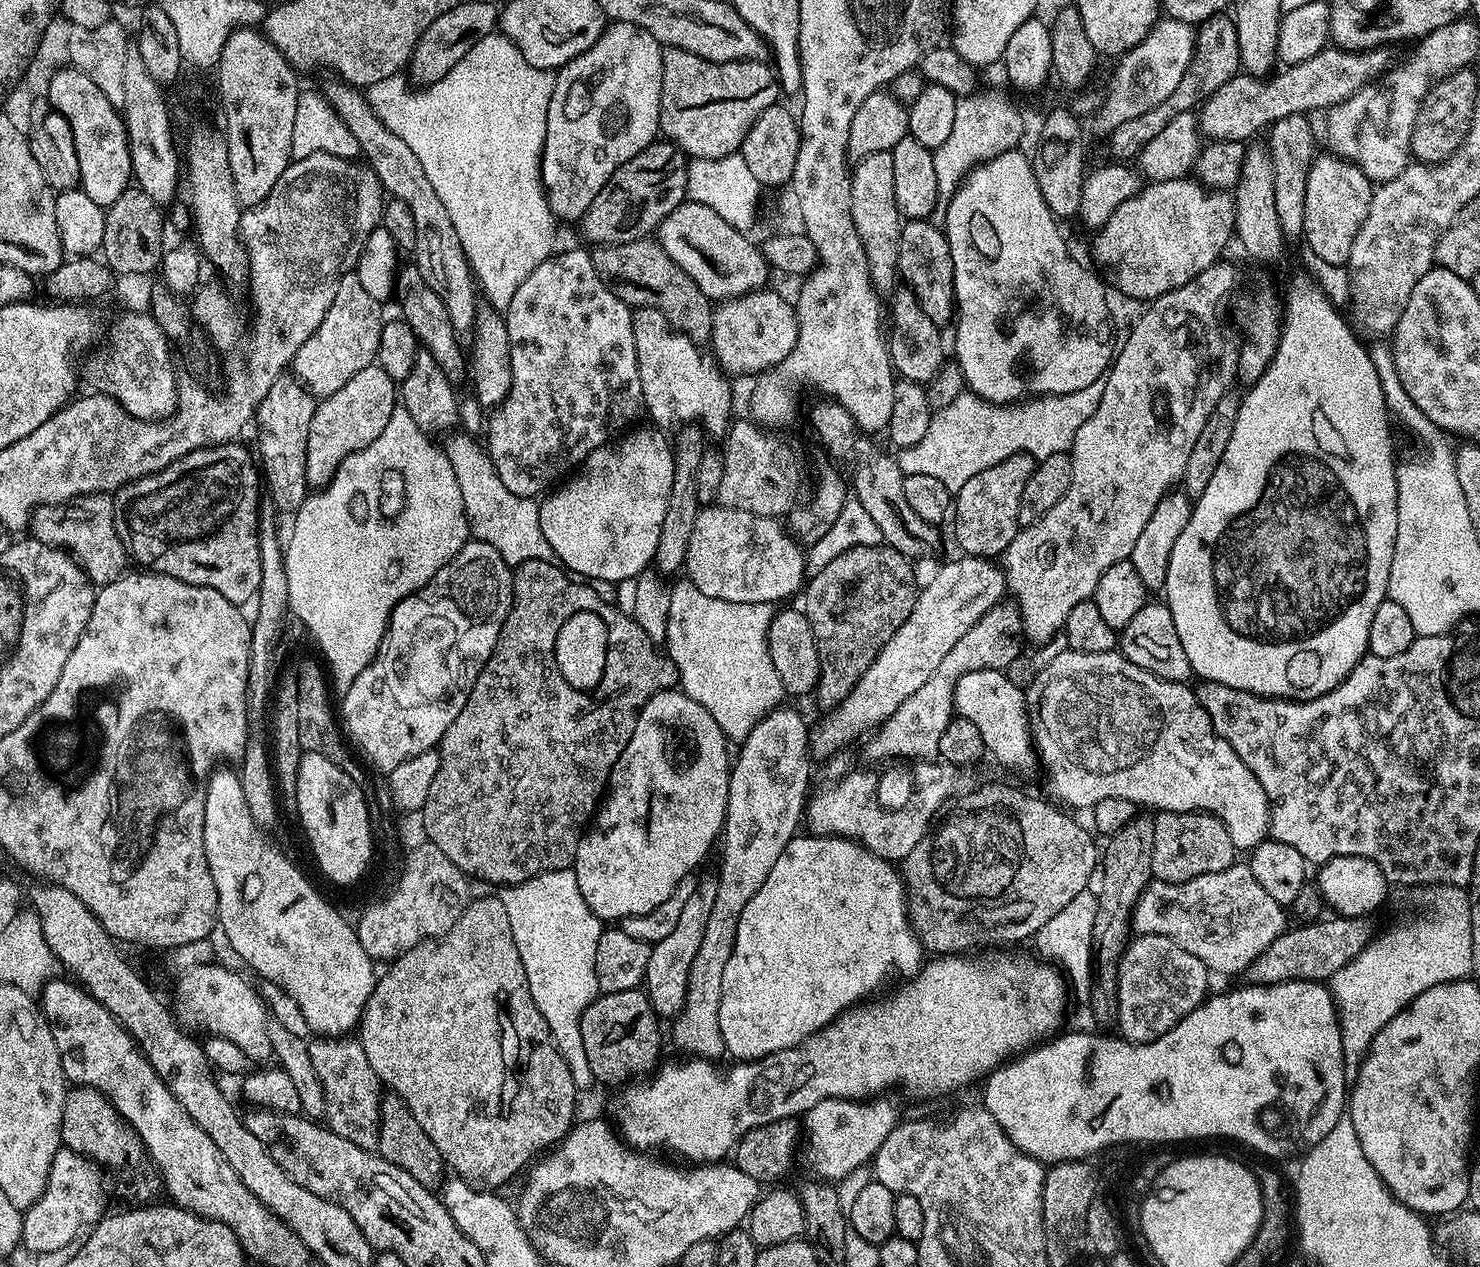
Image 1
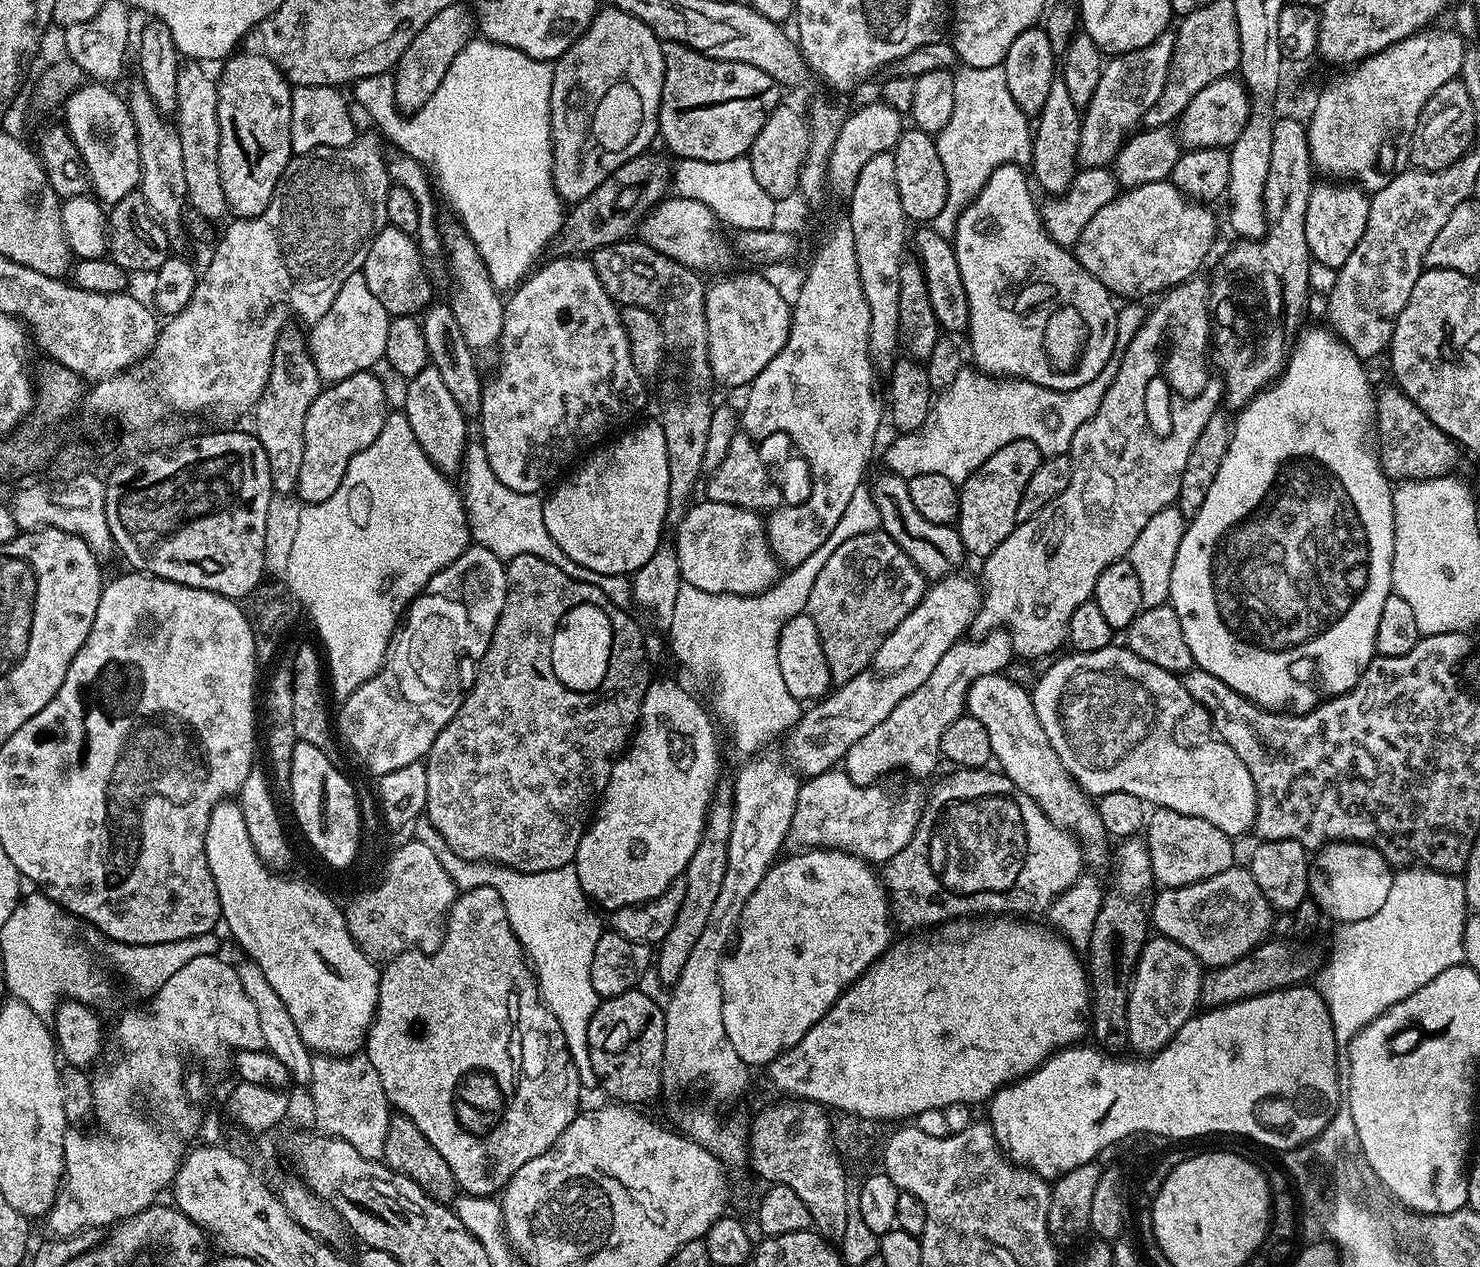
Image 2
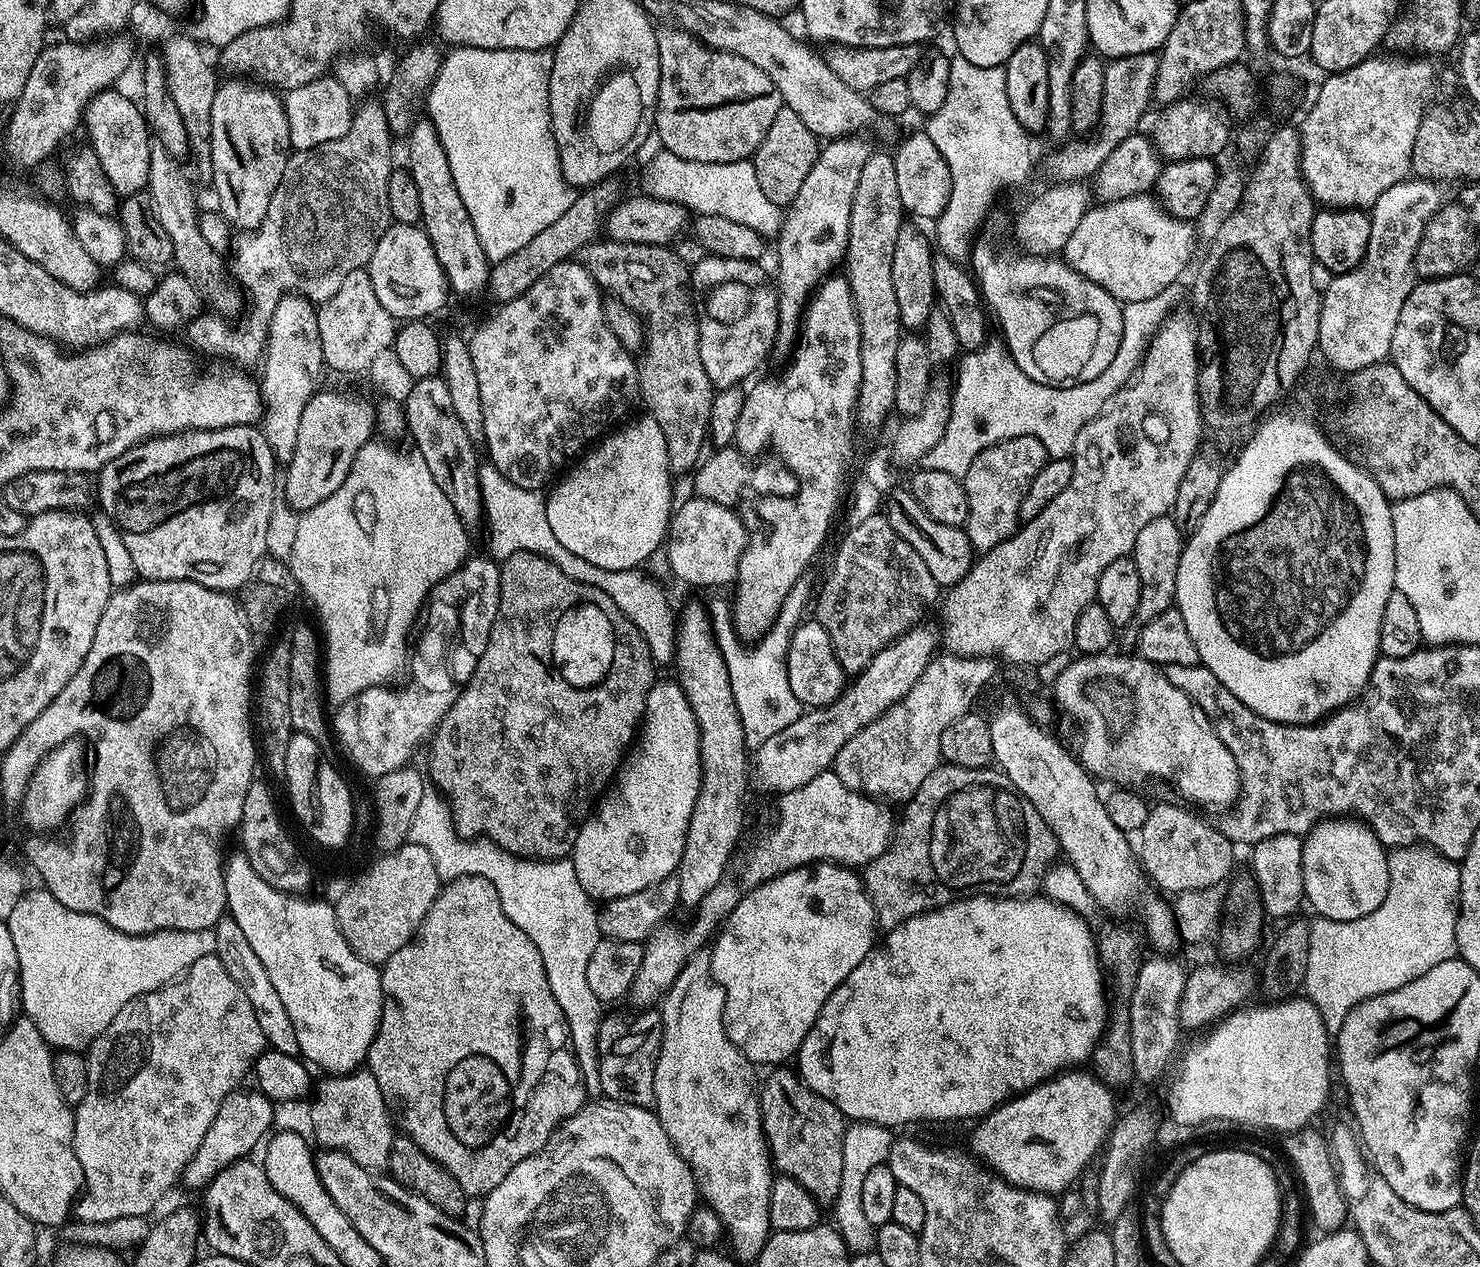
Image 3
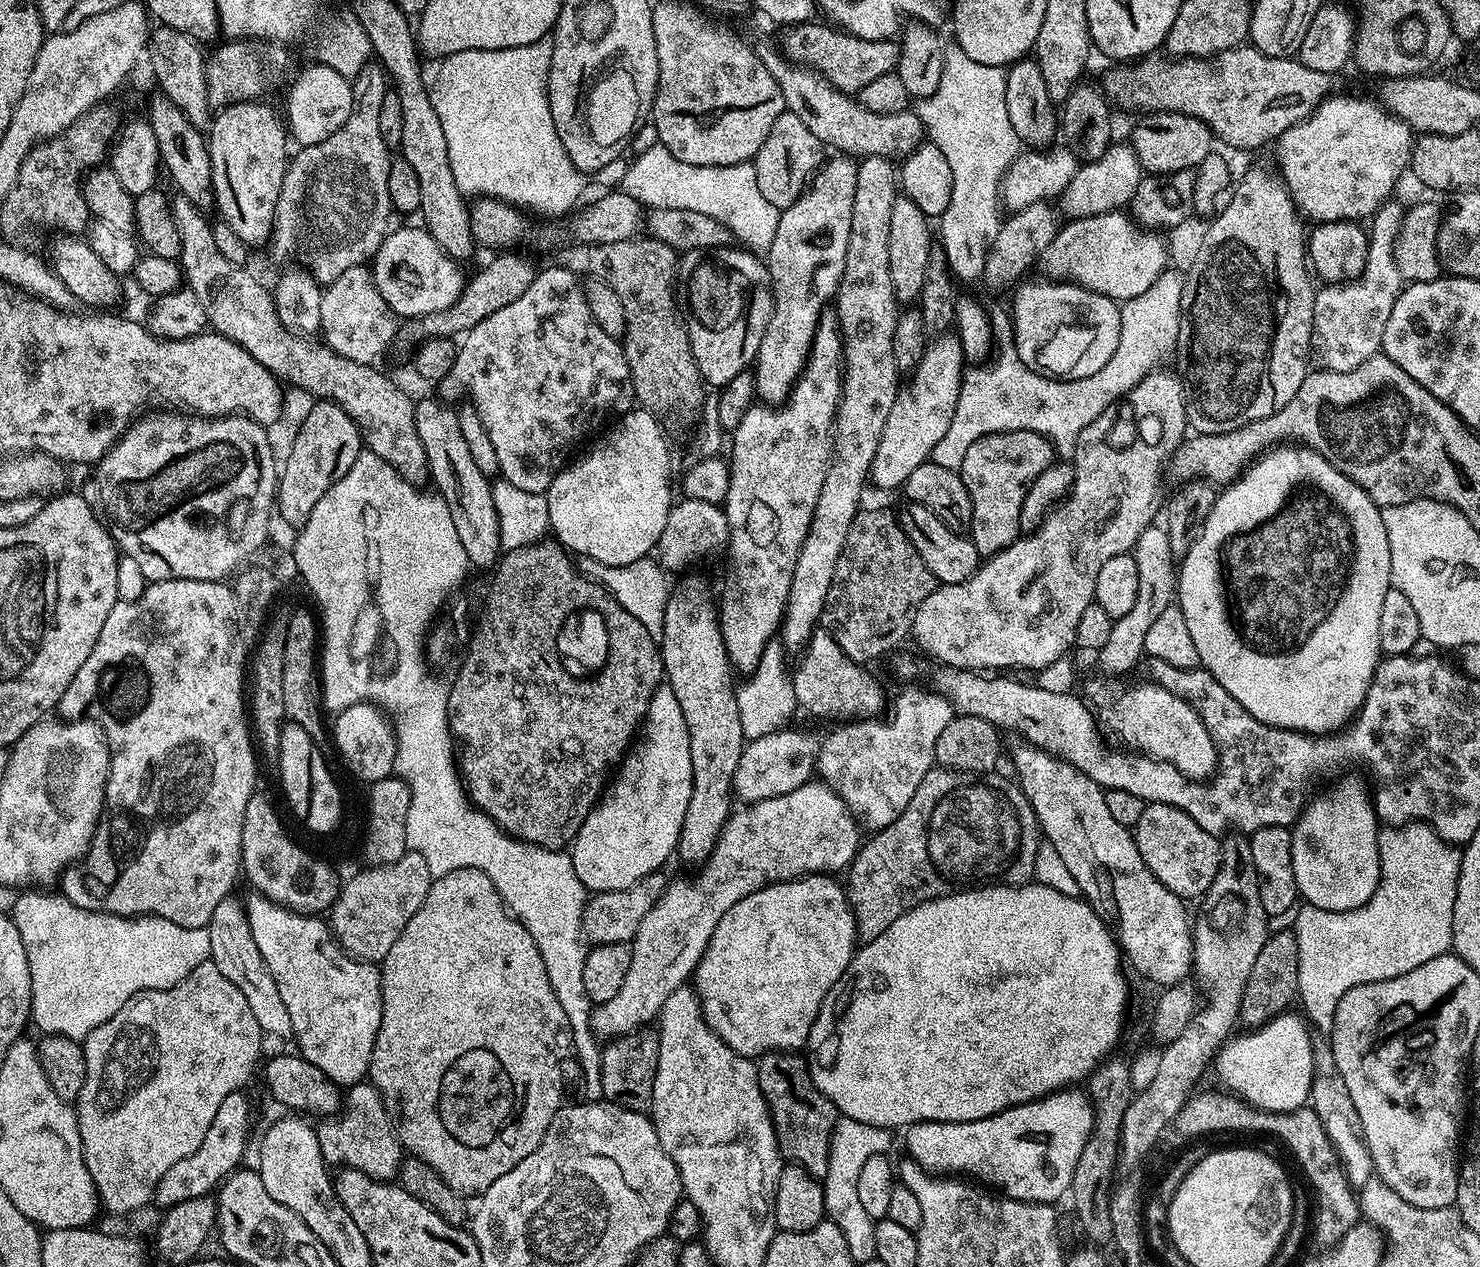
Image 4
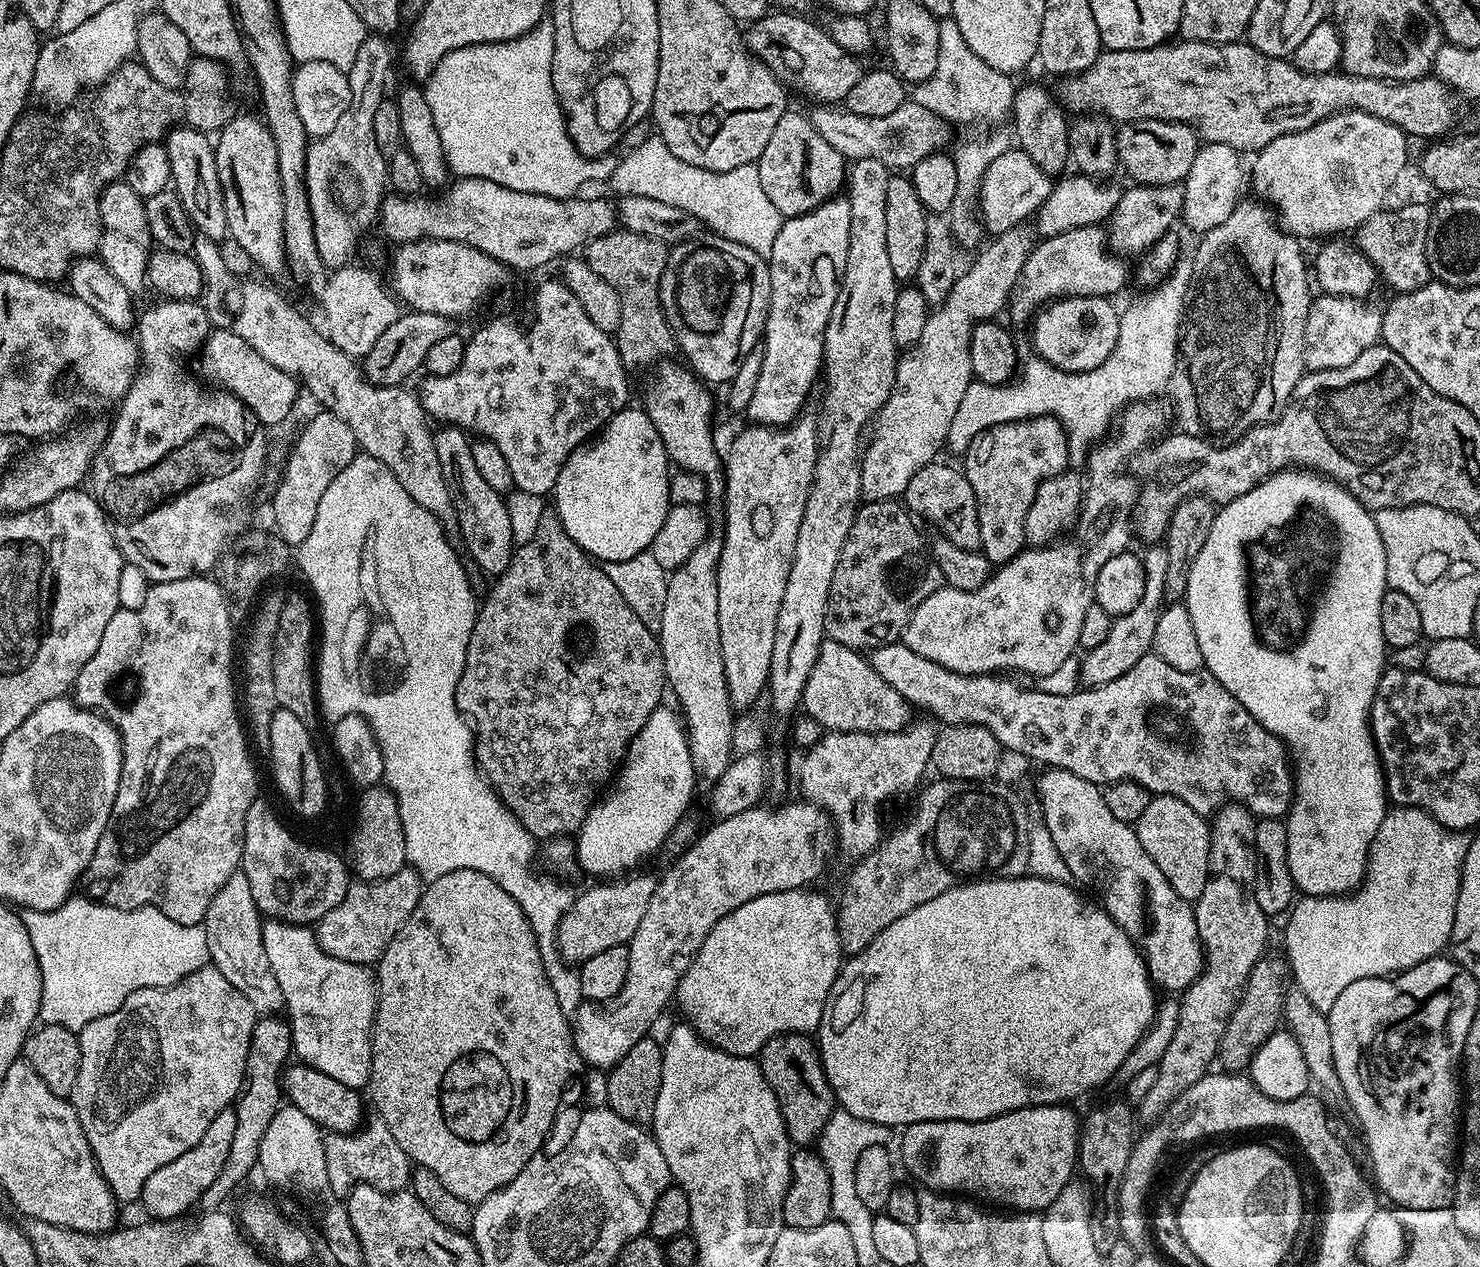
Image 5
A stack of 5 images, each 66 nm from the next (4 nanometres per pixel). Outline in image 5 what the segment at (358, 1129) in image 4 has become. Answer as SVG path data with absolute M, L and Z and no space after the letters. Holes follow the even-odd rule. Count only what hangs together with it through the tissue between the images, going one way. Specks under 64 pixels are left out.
M379 1118L370 1120L355 1132L334 1132L324 1136L326 1169L330 1186L337 1194L351 1192L356 1184L374 1186L383 1192L403 1192L409 1187L414 1165L406 1150L394 1142L394 1134L390 1134L386 1122Z

